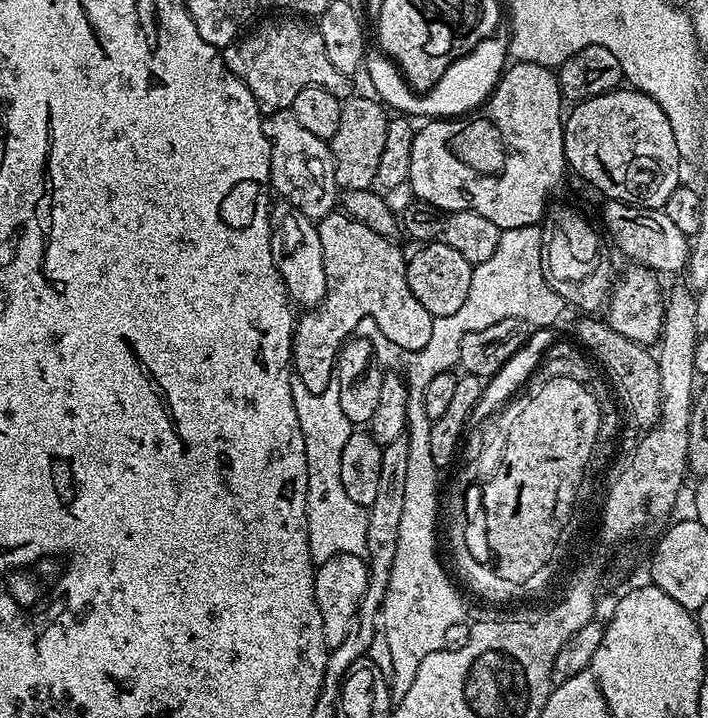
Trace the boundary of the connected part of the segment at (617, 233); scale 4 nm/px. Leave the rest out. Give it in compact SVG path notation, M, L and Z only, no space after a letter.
M605 199L604 224L608 227L608 236L629 256L656 272L683 273L688 266L690 240L666 218L659 208L641 208L635 204L624 204L621 200Z

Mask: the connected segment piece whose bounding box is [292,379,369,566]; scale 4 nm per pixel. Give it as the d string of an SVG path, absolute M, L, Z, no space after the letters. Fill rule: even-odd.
M298 379L292 382L294 410L298 414L298 426L302 426L302 438L306 442L306 466L308 467L308 489L306 490L306 506L308 507L308 545L313 565L325 564L338 554L354 554L364 556L367 550L366 530L369 509L358 506L346 494L342 487L342 446L350 438L354 425L342 414L342 405L338 402L338 390L329 386L326 390L315 392Z

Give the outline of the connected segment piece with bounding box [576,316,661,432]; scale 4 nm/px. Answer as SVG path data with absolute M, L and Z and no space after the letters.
M582 316L576 324L576 334L581 347L604 368L614 396L622 408L628 427L645 432L660 421L661 388L657 357L645 346L623 338L622 334L609 327L607 321L596 316Z

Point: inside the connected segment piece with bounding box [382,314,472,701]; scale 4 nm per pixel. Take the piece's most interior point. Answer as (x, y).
(420, 604)

